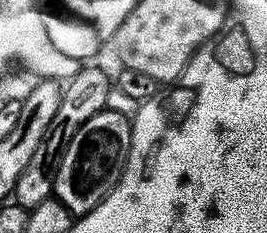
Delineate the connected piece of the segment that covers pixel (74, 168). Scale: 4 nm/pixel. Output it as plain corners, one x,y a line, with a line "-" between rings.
107,108
92,116
92,120
84,120
76,136
68,140
68,148
64,148
64,160
60,160
60,172
56,172
53,197
64,204
64,208
68,208
70,215
81,216
92,212
117,186
130,154
131,125
127,115

